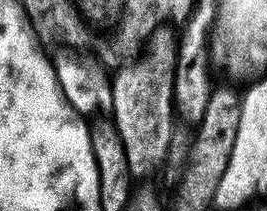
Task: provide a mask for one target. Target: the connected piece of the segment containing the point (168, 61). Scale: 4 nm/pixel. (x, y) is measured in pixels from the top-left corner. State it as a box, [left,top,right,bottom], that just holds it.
[110,30,178,176]

